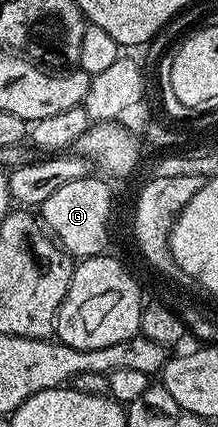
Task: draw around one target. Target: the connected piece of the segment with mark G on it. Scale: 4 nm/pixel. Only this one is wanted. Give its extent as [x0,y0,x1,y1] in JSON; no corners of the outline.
[41,173,111,260]

